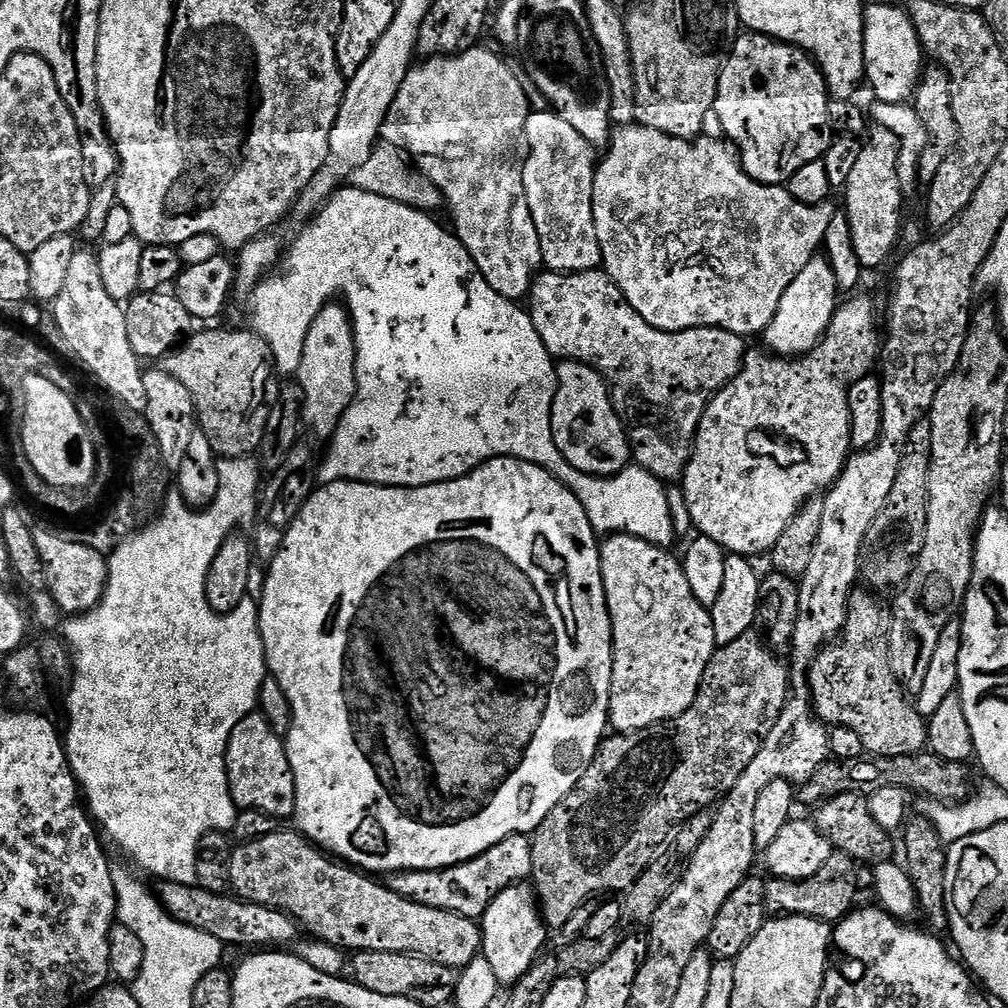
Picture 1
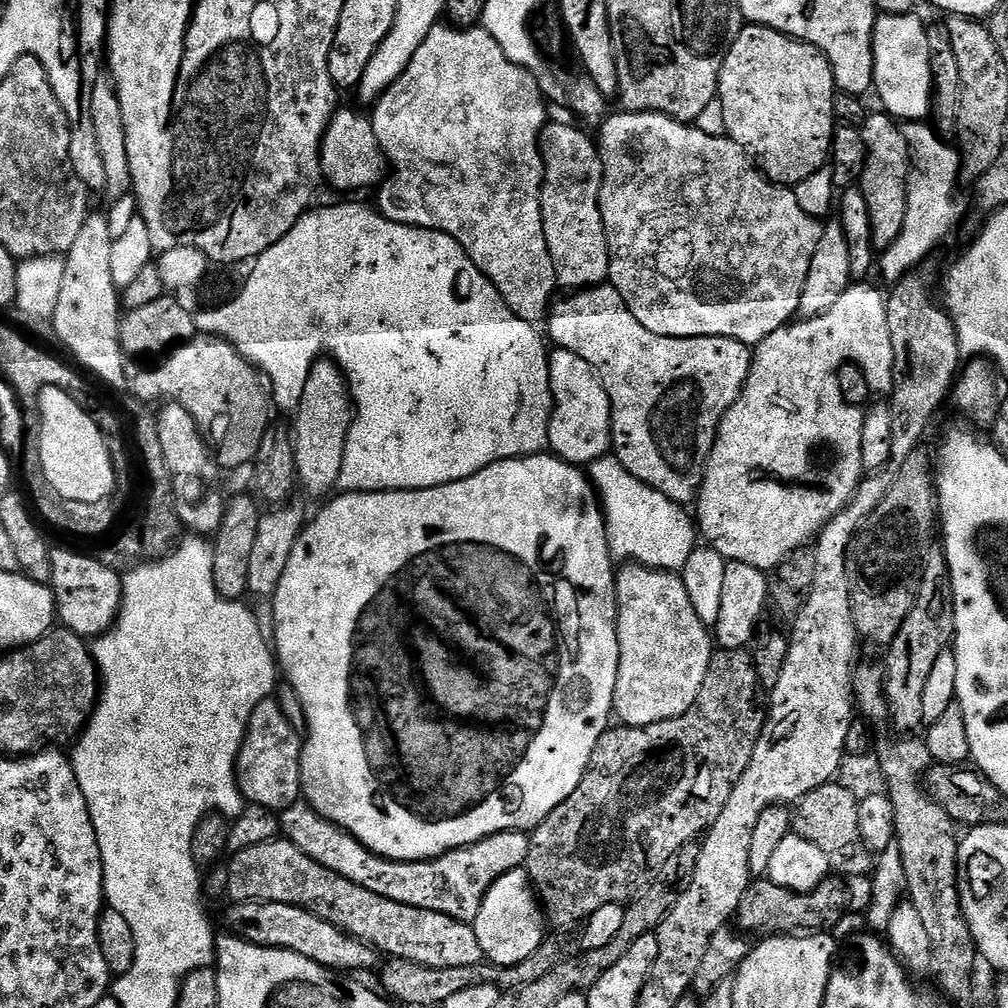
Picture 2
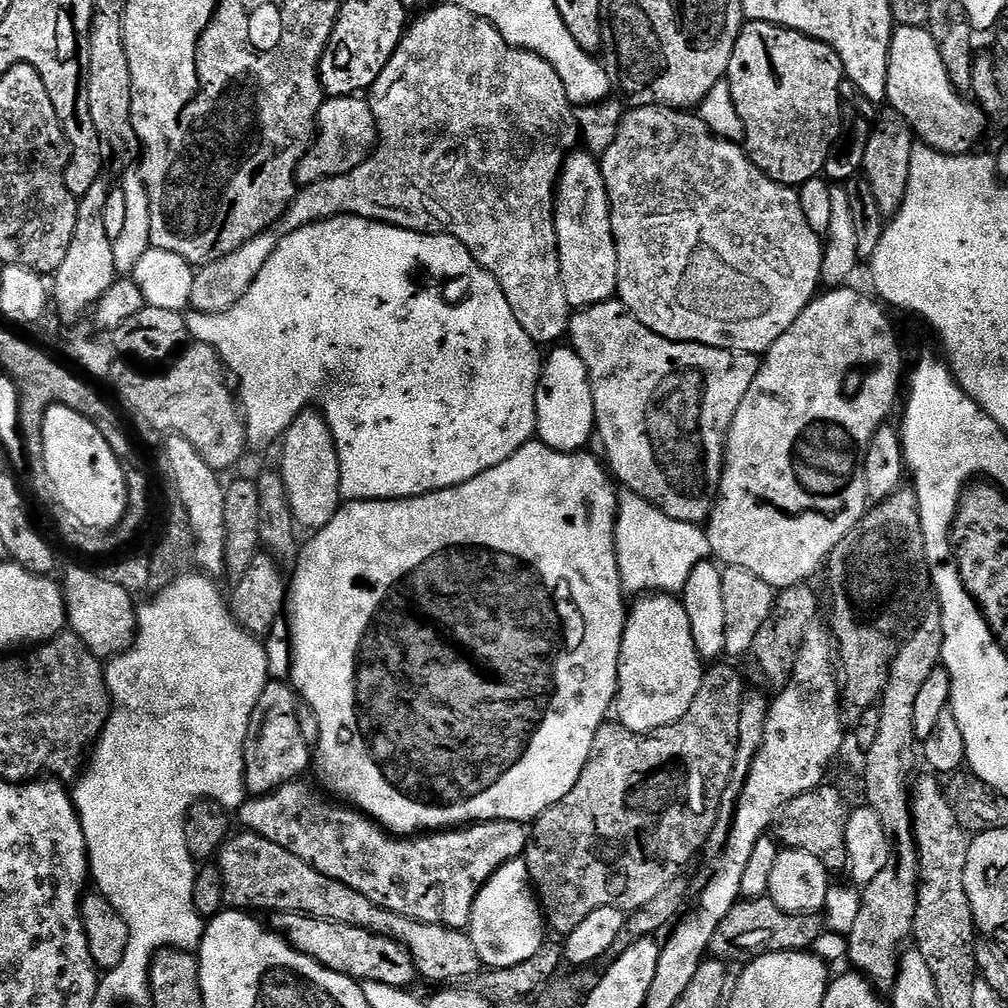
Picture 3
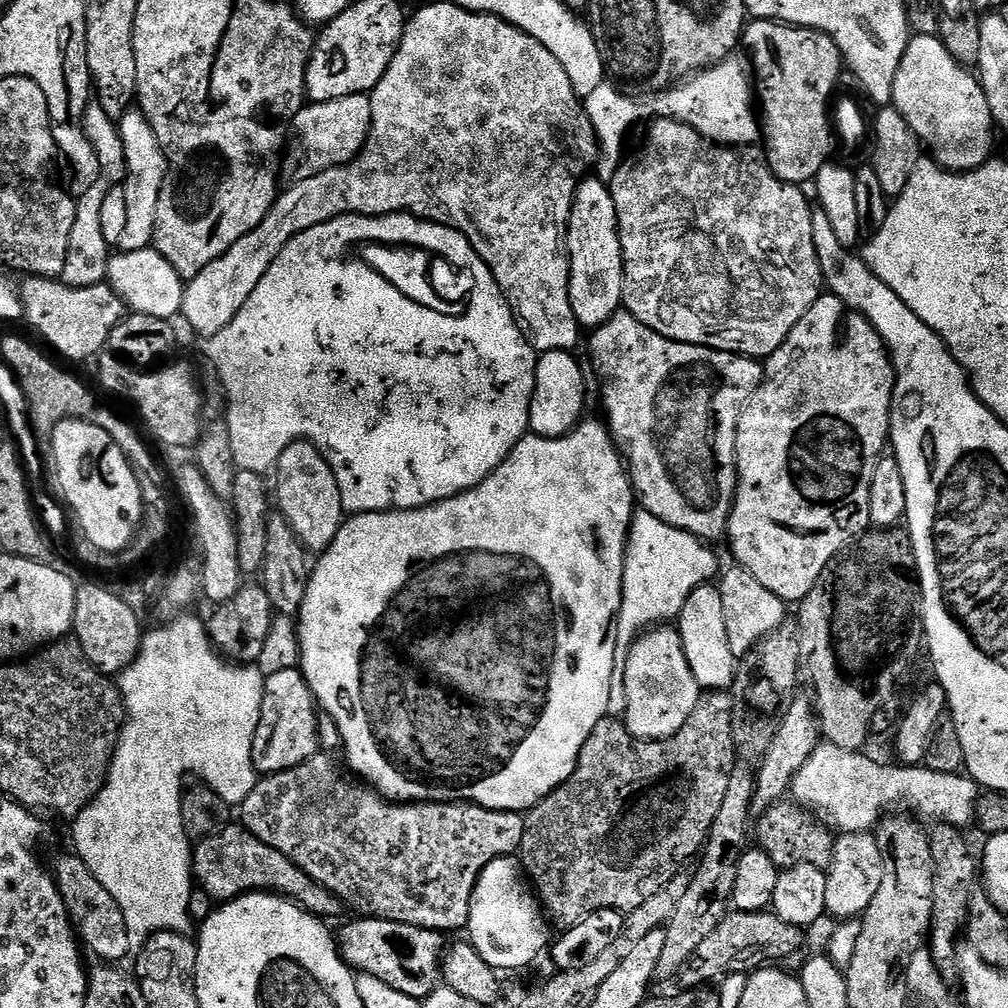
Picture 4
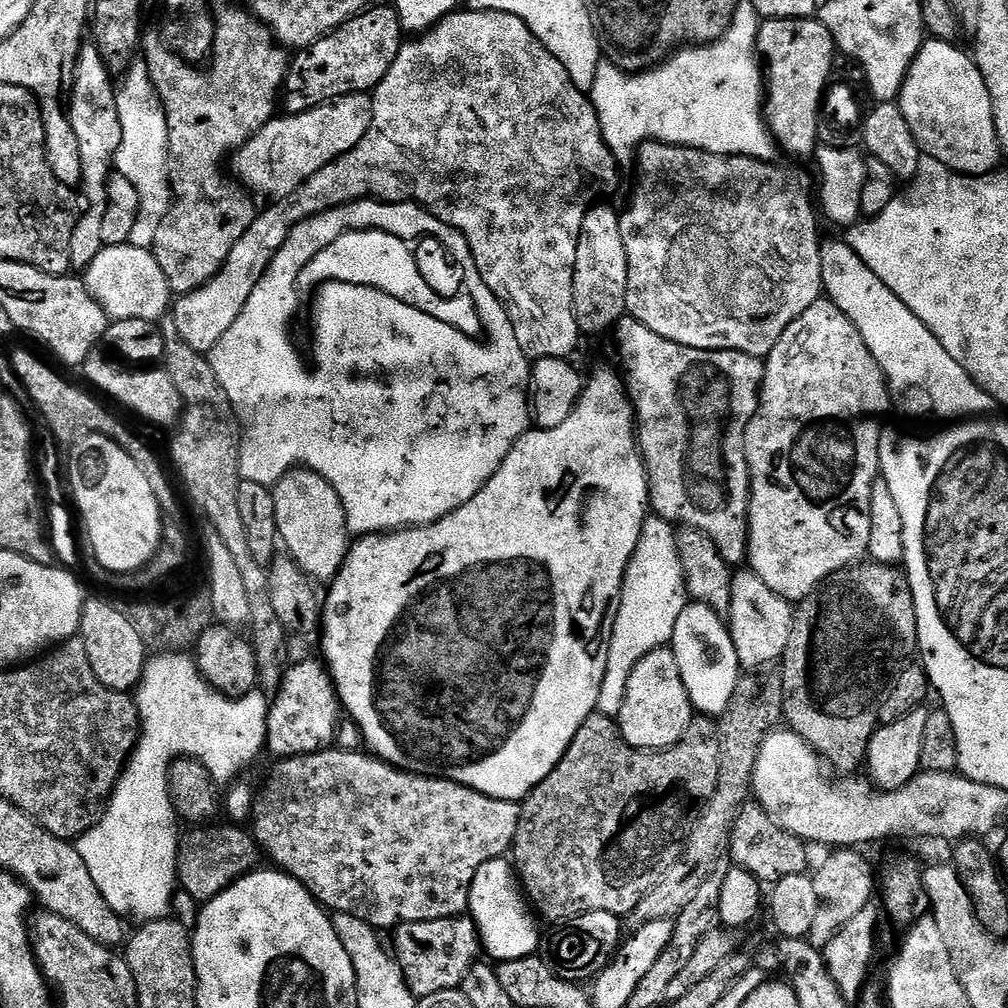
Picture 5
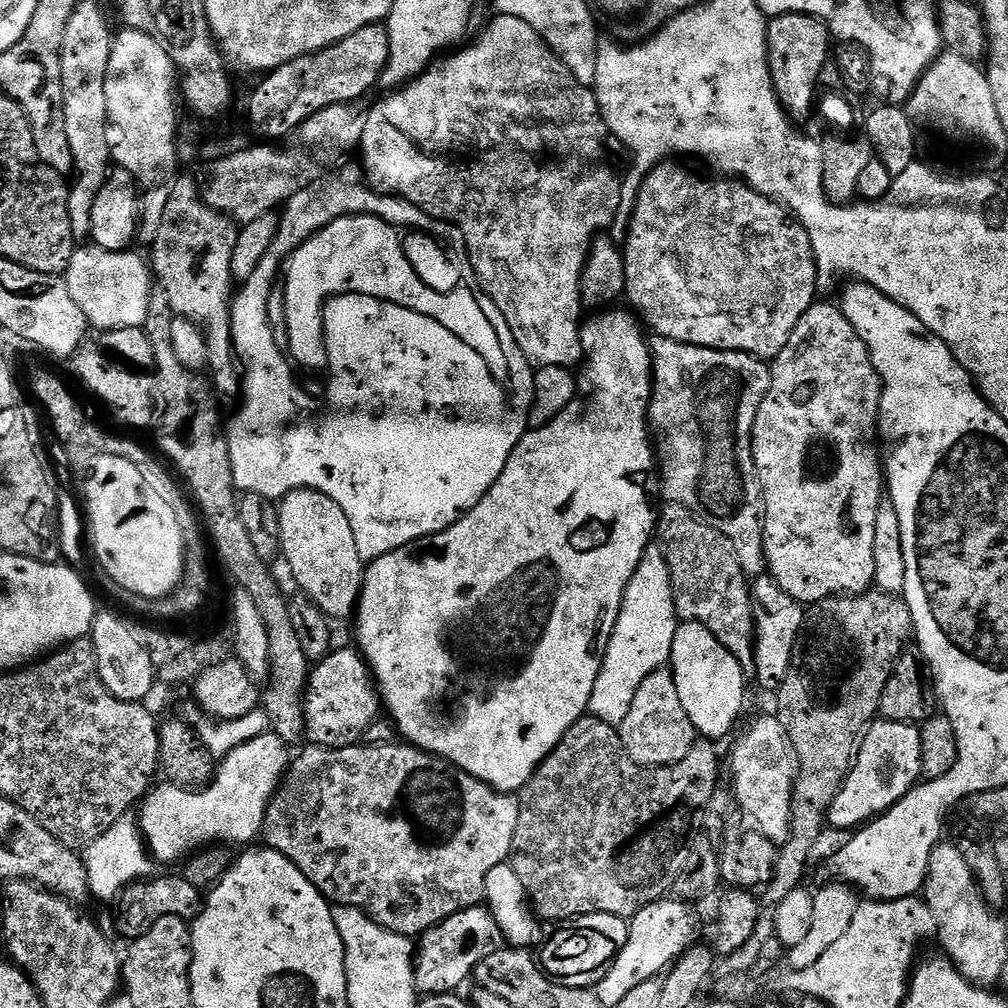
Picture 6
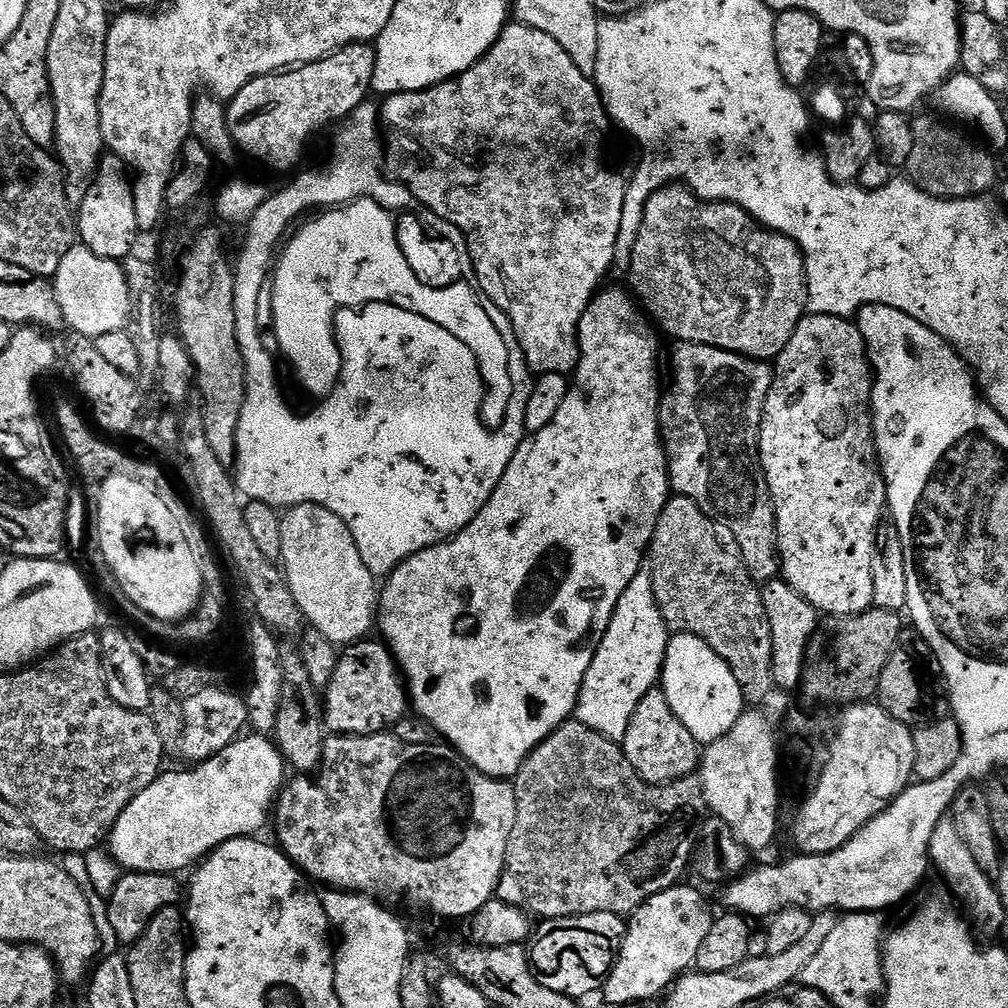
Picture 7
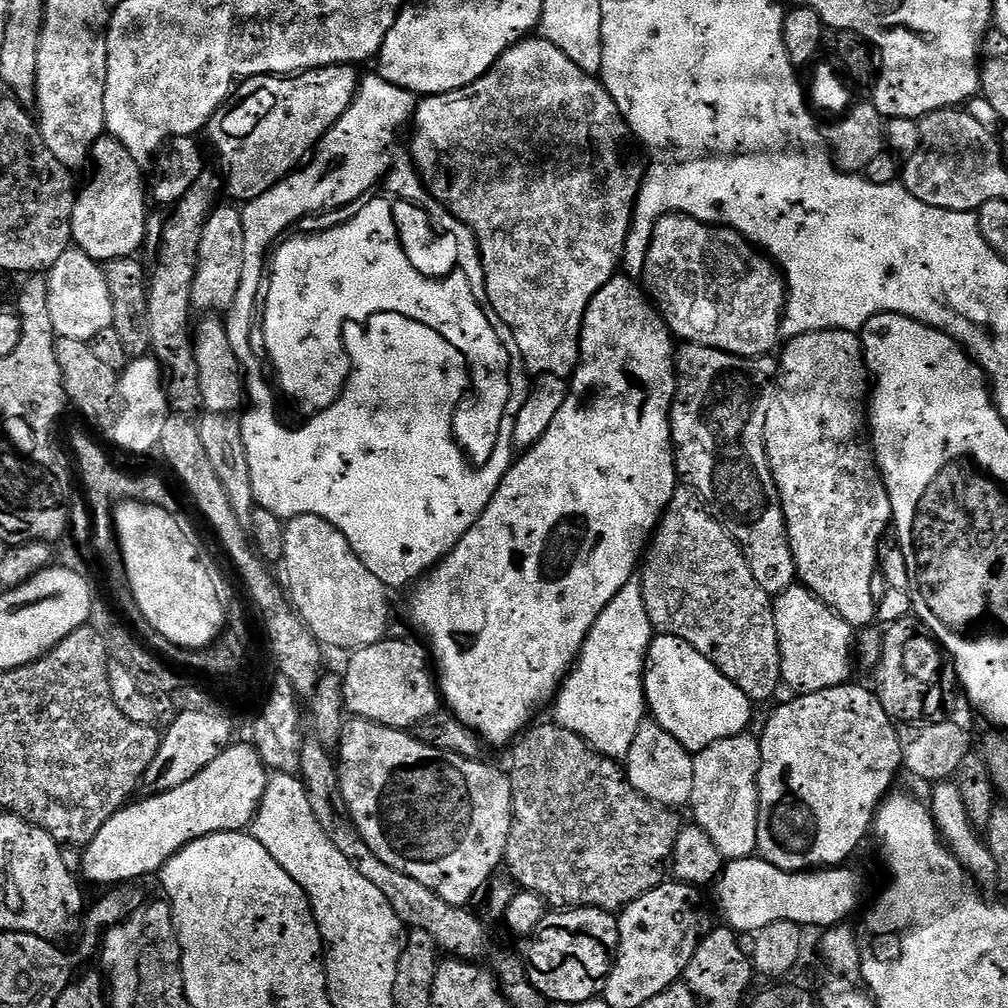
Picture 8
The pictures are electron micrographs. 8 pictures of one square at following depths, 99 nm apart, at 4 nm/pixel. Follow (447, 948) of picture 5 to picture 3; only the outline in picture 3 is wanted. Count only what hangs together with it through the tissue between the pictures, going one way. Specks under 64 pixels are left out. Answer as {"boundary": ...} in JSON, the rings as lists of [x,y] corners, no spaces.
{"boundary":[[[273,912],[270,916],[270,927],[302,954],[357,982],[382,982],[386,986],[408,990],[418,980],[414,958],[408,949],[389,936],[379,936],[370,930],[346,926],[333,920],[319,920],[301,912]]]}

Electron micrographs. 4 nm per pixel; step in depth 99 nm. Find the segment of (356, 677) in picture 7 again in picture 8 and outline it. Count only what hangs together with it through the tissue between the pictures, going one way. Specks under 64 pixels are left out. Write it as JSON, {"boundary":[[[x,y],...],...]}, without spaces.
{"boundary":[[[385,638],[365,648],[357,648],[349,655],[352,657],[348,660],[348,669],[342,672],[344,706],[355,719],[369,720],[387,728],[412,730],[435,712],[441,711],[442,697],[437,677],[434,675],[434,661],[429,649],[419,639],[416,640]]]}

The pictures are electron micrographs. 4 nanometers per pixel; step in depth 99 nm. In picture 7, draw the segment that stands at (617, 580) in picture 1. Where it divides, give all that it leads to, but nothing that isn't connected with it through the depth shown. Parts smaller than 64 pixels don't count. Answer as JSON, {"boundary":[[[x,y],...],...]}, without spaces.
{"boundary":[[[660,686],[650,689],[646,698],[638,702],[638,710],[634,710],[630,726],[626,726],[622,747],[630,766],[634,766],[634,770],[648,785],[669,784],[681,780],[683,776],[693,775],[702,755],[701,745],[696,743],[694,734],[690,734],[690,730],[678,722]]]}

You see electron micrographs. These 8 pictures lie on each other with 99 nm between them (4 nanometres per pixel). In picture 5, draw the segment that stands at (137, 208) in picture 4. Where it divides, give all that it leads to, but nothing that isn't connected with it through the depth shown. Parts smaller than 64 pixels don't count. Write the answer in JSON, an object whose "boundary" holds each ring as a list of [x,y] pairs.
{"boundary":[[[147,63],[129,64],[127,72],[119,77],[115,89],[118,122],[122,122],[122,134],[116,151],[114,168],[119,175],[130,178],[130,182],[138,190],[140,199],[136,221],[133,229],[130,230],[128,243],[139,248],[151,249],[154,234],[158,234],[158,226],[168,212],[168,205],[172,202],[166,114],[156,87],[152,85]]]}

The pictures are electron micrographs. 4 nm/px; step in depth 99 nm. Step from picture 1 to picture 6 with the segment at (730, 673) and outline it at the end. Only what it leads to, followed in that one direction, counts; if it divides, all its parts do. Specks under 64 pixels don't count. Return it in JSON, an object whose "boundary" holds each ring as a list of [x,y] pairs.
{"boundary":[[[585,714],[578,722],[574,722],[574,726],[570,726],[570,730],[566,730],[562,742],[558,742],[556,749],[541,762],[532,779],[528,781],[527,786],[518,796],[520,801],[518,830],[514,830],[510,863],[514,874],[518,874],[518,882],[522,882],[524,893],[528,896],[537,917],[541,921],[563,922],[597,912],[598,914],[614,914],[631,918],[647,904],[661,899],[665,895],[663,880],[664,875],[668,872],[667,864],[675,858],[679,848],[681,851],[682,841],[689,835],[694,815],[693,810],[706,807],[711,802],[712,795],[718,791],[719,784],[716,783],[720,780],[720,756],[716,753],[716,748],[717,745],[713,741],[700,738],[690,750],[690,754],[686,754],[686,758],[682,758],[682,762],[671,764],[665,768],[643,768],[642,765],[634,763],[626,754],[620,741],[619,731],[613,725],[602,722],[591,714]]]}

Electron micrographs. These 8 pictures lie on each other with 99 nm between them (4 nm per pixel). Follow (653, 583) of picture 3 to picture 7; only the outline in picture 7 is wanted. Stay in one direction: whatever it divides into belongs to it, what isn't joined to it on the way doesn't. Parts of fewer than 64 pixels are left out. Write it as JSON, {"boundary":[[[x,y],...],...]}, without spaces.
{"boundary":[[[641,570],[634,574],[630,586],[622,590],[622,598],[618,598],[610,626],[594,654],[594,662],[590,662],[586,678],[582,678],[575,719],[607,740],[623,741],[626,726],[630,726],[630,718],[634,718],[634,710],[638,710],[638,702],[642,702],[649,690],[661,683],[669,639],[662,610],[658,610],[658,602],[654,598],[652,575]]]}

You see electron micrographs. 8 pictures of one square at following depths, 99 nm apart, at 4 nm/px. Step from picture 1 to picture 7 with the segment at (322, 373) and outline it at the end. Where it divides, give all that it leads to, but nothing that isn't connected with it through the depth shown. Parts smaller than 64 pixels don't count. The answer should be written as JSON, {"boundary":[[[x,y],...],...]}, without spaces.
{"boundary":[[[299,504],[282,516],[282,571],[300,612],[331,644],[357,643],[373,631],[378,616],[378,580],[366,570],[354,534],[330,510],[317,504]]]}

